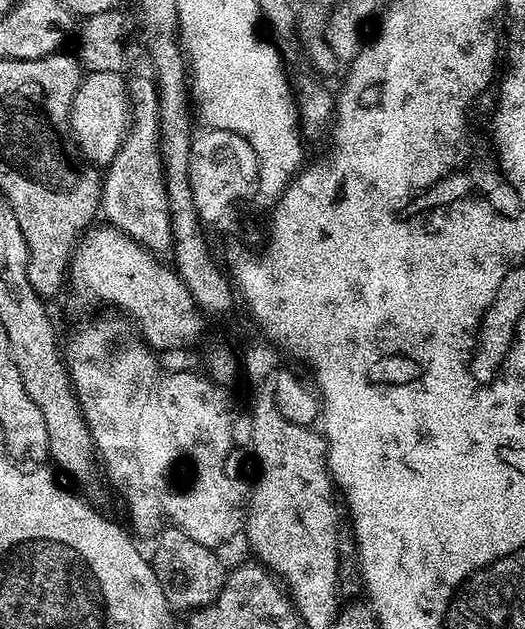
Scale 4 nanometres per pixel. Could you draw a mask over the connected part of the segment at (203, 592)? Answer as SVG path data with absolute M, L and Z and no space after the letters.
M164 527L156 534L154 544L156 550L150 553L152 570L158 575L158 583L162 583L162 591L173 611L195 611L211 605L222 591L226 568L220 562L215 548L203 546L190 538L177 527Z

